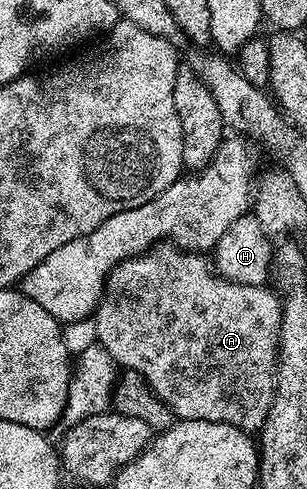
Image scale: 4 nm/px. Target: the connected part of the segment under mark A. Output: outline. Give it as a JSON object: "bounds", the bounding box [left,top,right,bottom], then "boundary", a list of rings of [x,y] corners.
{"bounds":[93,245,283,433],"boundary":[[[156,245],[149,251],[143,252],[141,255],[134,255],[129,257],[125,261],[121,261],[117,266],[111,270],[109,277],[107,278],[107,286],[103,288],[103,296],[99,302],[98,307],[95,309],[93,316],[93,322],[95,322],[95,335],[98,342],[109,352],[116,361],[116,364],[120,368],[128,371],[136,371],[140,377],[142,377],[148,385],[153,389],[153,393],[157,393],[157,397],[161,397],[161,401],[165,401],[165,405],[169,405],[169,409],[175,415],[176,420],[181,419],[196,419],[197,421],[217,421],[218,423],[228,423],[234,427],[241,428],[242,431],[248,433],[255,433],[260,430],[265,421],[265,417],[269,413],[269,405],[273,401],[273,393],[275,392],[275,371],[279,368],[279,330],[281,329],[281,317],[283,316],[283,305],[280,296],[276,294],[274,290],[270,291],[270,286],[257,286],[257,285],[245,285],[237,284],[231,280],[227,280],[219,275],[213,266],[212,260],[208,258],[206,254],[198,251],[184,251],[182,247],[176,247],[174,245]]]}

